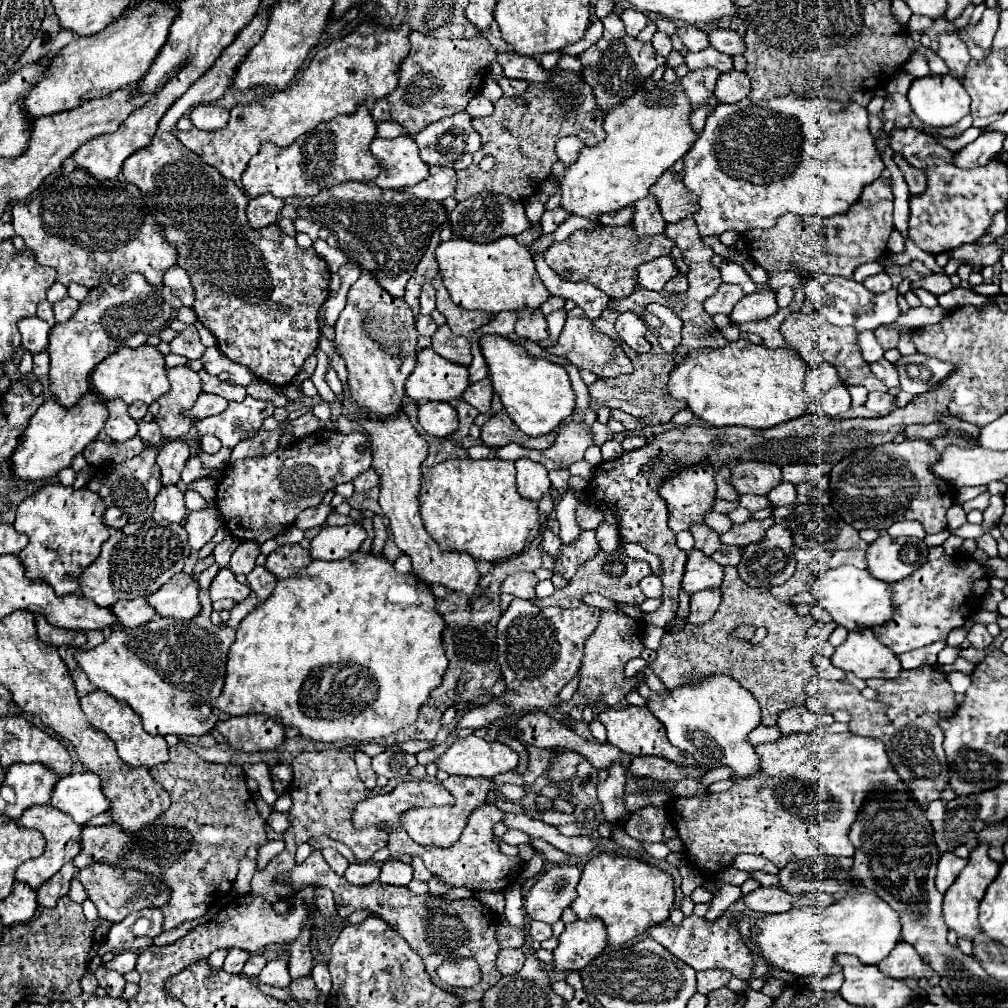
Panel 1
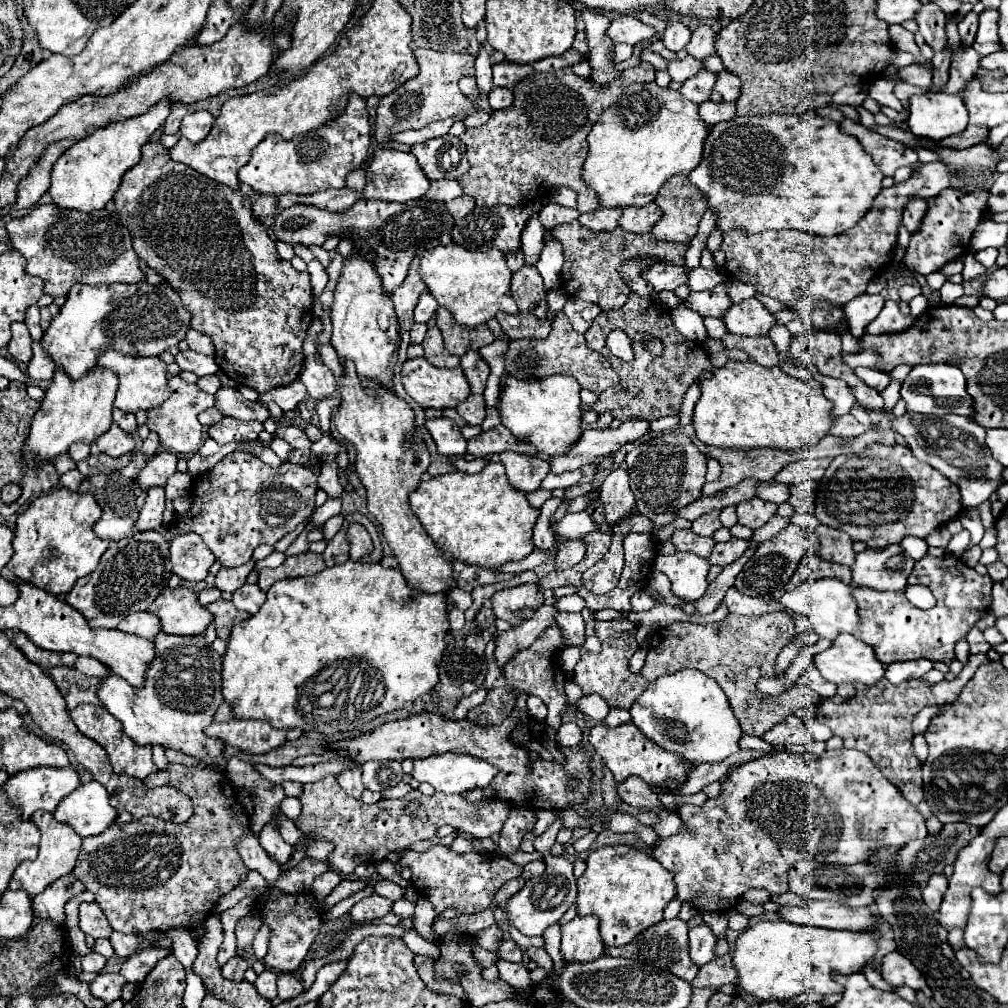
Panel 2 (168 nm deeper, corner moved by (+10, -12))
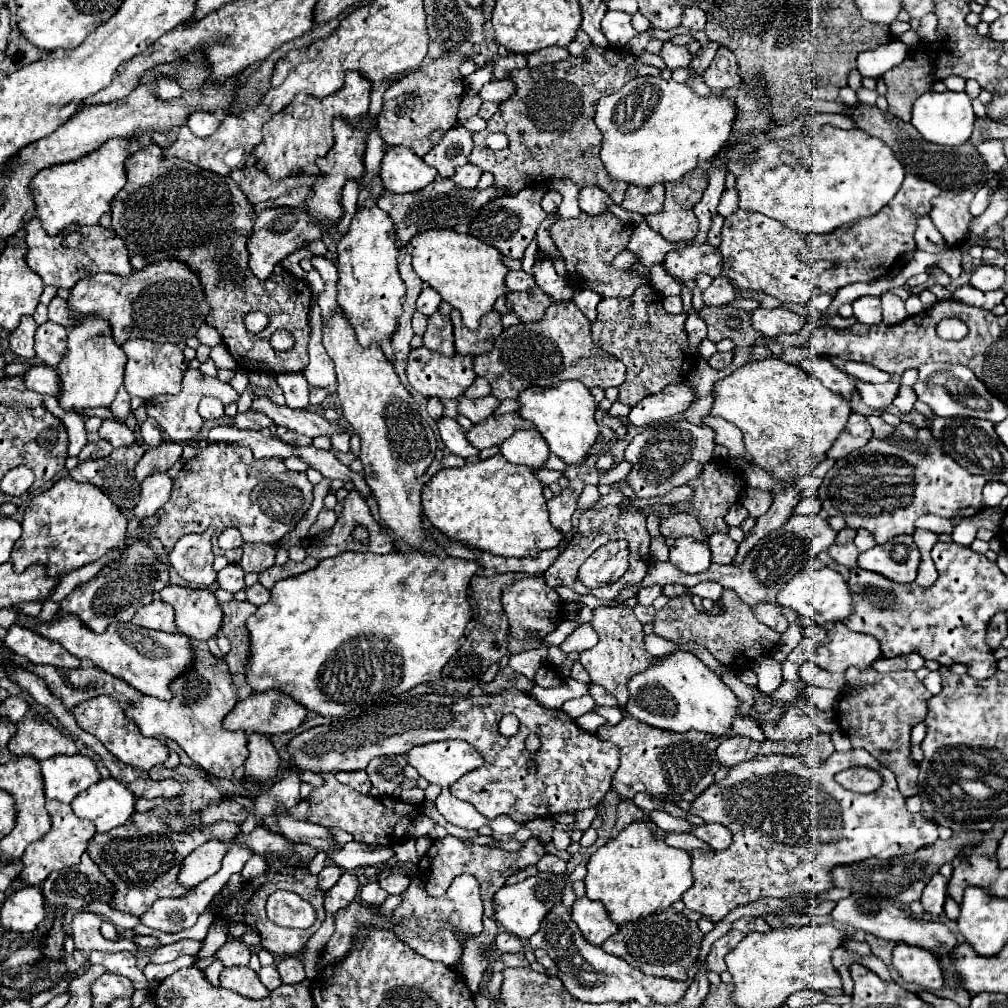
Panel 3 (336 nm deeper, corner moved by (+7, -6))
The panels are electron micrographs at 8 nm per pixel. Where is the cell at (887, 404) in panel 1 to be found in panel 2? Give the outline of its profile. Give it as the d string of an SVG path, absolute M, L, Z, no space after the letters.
M884 412L890 418L892 428L906 438L908 448L914 452L914 456L920 462L926 462L934 470L942 472L948 480L952 480L962 496L964 508L974 508L986 502L994 490L1002 484L1002 466L990 456L984 436L986 430L978 424L974 424L970 418L946 414L946 416L934 416L934 414L916 414L906 412L904 416L896 416L892 412Z

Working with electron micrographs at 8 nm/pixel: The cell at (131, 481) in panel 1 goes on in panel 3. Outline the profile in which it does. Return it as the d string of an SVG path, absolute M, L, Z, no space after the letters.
M133 444L133 446L127 446L127 448L117 448L113 450L105 460L85 460L85 462L79 462L69 474L71 478L79 480L79 482L91 482L95 484L97 488L101 488L113 504L117 504L123 512L131 512L139 500L139 482L135 478L135 464L141 460L145 448L139 446L139 444Z

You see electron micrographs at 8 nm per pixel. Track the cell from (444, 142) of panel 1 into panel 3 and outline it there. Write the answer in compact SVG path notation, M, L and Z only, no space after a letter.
M455 126L429 154L423 156L423 160L433 166L441 178L451 178L457 166L465 166L465 162L469 162L471 148L471 134L463 126Z

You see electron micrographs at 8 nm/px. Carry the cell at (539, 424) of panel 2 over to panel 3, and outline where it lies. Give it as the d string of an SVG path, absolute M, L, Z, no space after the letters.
M565 380L553 388L531 386L519 394L519 402L521 402L519 416L535 424L535 428L543 434L543 438L549 444L549 450L555 456L565 460L565 464L569 466L585 464L585 458L589 456L589 448L599 438L599 426L595 422L597 404L589 388L585 388L579 380Z

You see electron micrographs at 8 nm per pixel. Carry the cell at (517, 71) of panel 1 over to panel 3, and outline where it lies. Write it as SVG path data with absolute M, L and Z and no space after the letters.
M509 52L507 56L499 56L493 62L493 76L497 80L501 78L509 78L509 72L515 68L525 68L527 66L527 58L523 54L513 54Z

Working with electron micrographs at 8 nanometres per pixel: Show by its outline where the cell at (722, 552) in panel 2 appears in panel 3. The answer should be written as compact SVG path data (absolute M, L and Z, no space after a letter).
M709 536L707 544L711 548L711 560L721 566L731 564L733 556L737 554L737 548L739 548L729 536Z

